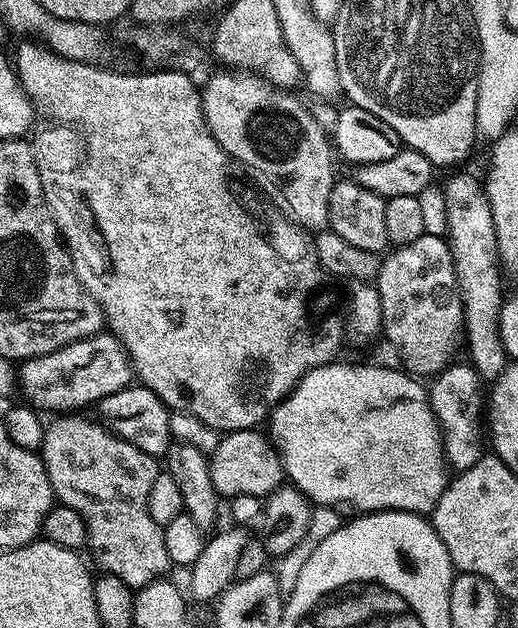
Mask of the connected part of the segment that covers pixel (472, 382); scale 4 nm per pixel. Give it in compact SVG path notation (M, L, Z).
M449 363L447 368L437 372L427 389L427 400L437 425L442 433L442 449L449 469L462 473L474 466L486 452L486 432L482 427L482 413L486 408L485 393L480 393L482 381L471 363Z

